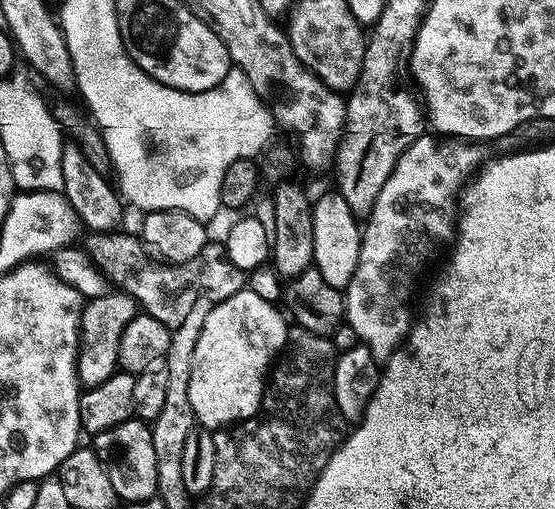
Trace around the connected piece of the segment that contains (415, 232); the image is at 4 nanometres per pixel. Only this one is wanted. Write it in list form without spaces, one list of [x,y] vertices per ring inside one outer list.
[[[429,135],[419,136],[412,146],[408,146],[408,150],[404,150],[388,182],[384,182],[384,190],[380,190],[364,220],[358,269],[349,287],[344,290],[345,323],[356,330],[359,341],[372,350],[374,359],[379,362],[389,360],[412,326],[418,328],[418,323],[426,320],[428,302],[434,296],[436,282],[441,282],[444,274],[449,274],[452,258],[458,256],[460,218],[466,216],[468,186],[474,185],[476,178],[483,176],[487,162],[497,166],[498,160],[514,160],[518,157],[518,152],[514,150],[496,150],[487,154],[485,145],[466,142],[454,142],[451,148],[441,148],[437,144],[439,141]]]

